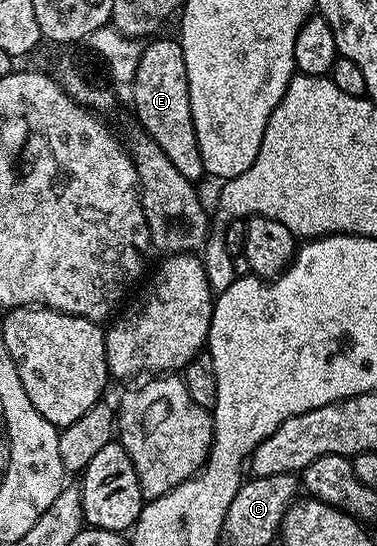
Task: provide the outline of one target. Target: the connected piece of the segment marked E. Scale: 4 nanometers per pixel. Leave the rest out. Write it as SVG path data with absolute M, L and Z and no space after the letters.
M163 37L152 38L144 46L141 59L137 61L135 77L129 84L131 99L135 102L135 115L139 118L138 126L161 147L161 153L173 161L173 166L177 173L181 173L181 177L199 181L199 178L204 178L205 172L189 109L185 57L178 38L159 38Z

